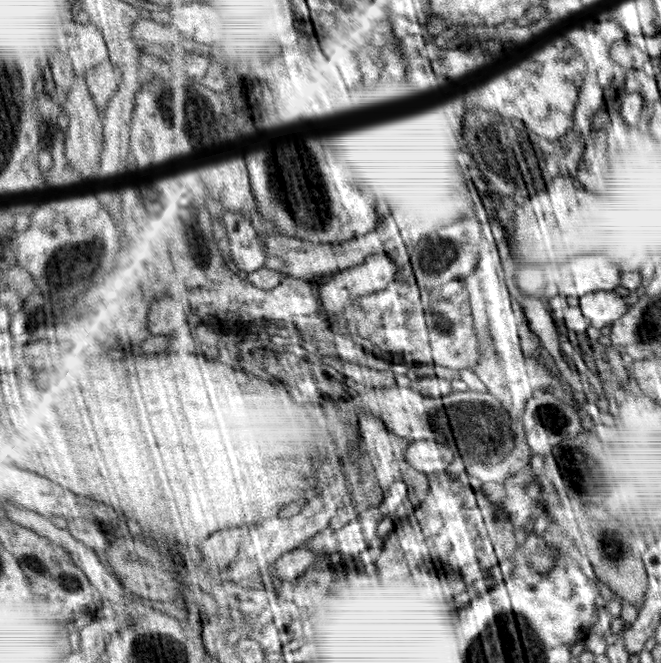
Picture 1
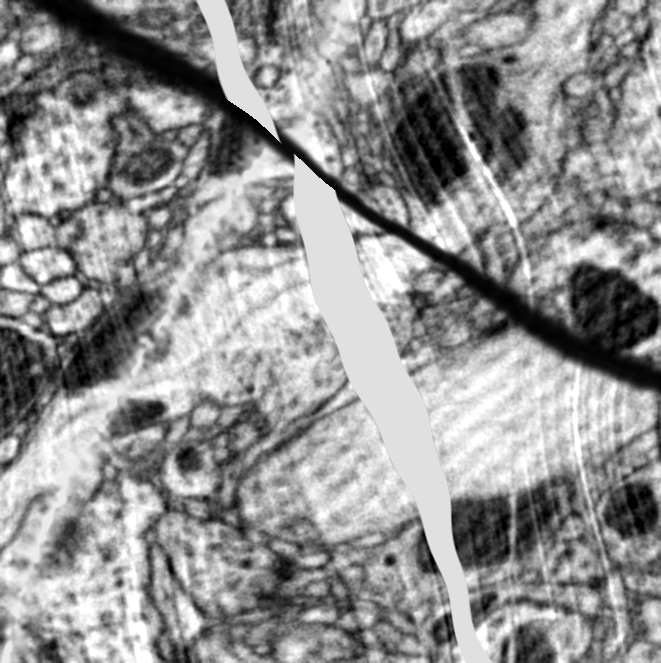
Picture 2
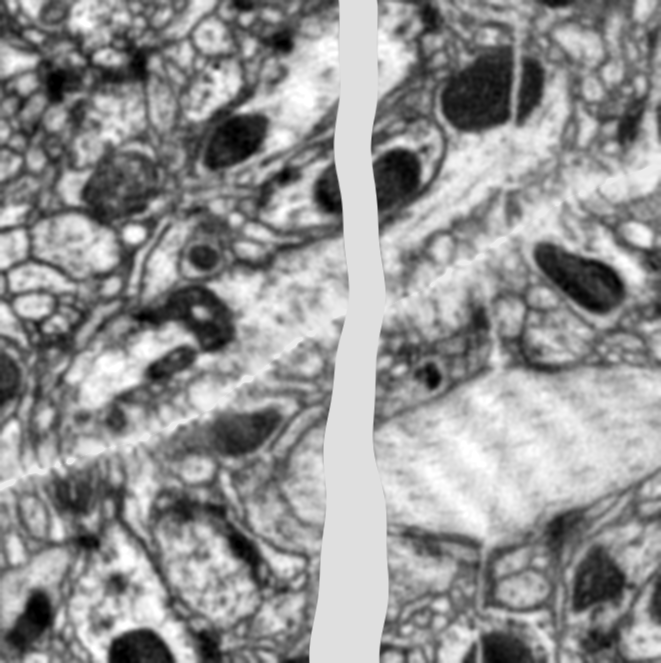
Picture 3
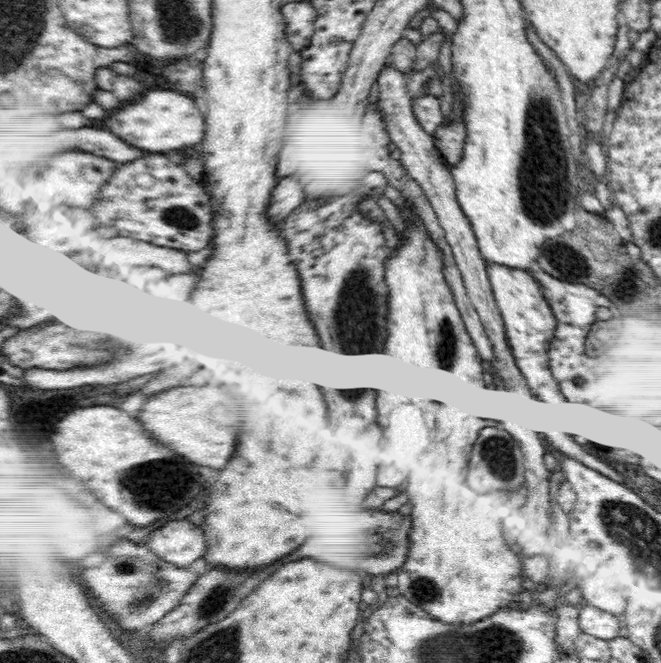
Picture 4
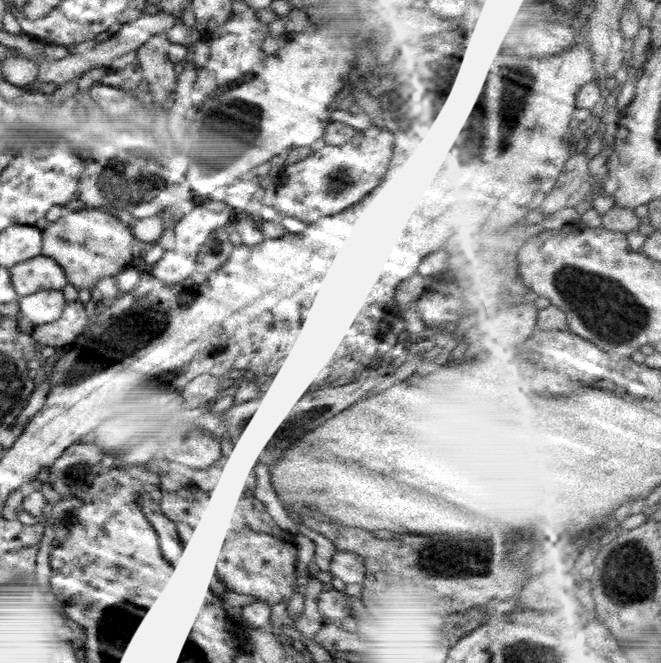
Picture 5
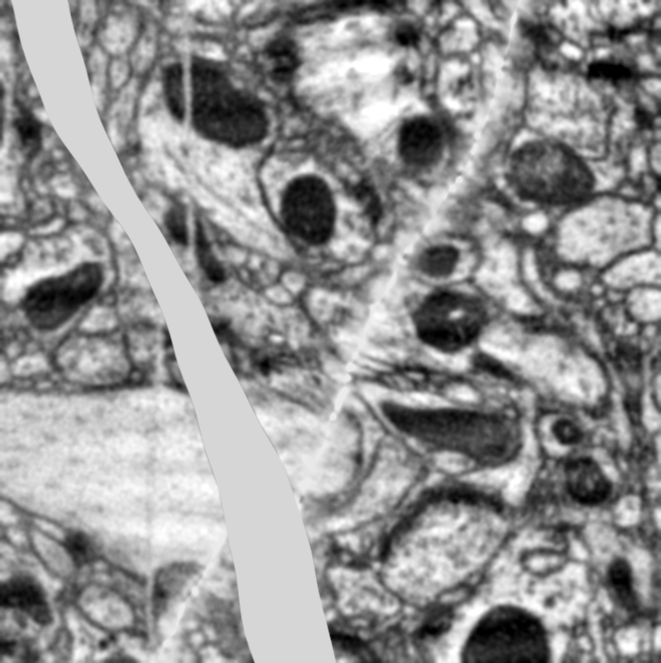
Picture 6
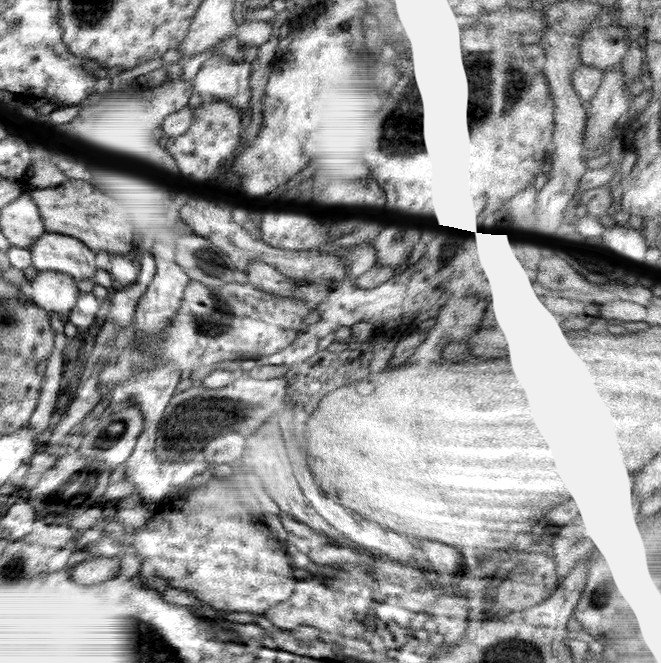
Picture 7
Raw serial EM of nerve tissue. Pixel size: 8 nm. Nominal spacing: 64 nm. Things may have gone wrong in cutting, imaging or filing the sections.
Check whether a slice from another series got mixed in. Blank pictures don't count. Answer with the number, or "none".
4

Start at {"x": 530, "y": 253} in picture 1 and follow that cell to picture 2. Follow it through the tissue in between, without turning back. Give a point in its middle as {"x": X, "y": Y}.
{"x": 98, "y": 241}

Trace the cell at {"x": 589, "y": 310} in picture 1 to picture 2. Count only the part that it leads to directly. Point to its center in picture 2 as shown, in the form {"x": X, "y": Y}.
{"x": 61, "y": 291}

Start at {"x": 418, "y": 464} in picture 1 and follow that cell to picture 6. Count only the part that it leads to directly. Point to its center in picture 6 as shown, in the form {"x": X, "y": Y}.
{"x": 453, "y": 462}

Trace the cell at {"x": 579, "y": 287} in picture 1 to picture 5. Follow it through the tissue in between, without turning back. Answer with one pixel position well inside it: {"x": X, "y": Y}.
{"x": 39, "y": 273}

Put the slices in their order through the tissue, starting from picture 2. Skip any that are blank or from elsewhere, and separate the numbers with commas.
2, 5, 3, 6, 7, 1

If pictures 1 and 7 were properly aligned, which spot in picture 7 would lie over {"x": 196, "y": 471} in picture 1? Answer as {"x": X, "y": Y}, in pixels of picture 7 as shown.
{"x": 425, "y": 484}

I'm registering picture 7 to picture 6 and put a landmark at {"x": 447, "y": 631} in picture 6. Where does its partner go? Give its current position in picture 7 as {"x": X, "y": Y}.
{"x": 200, "y": 637}

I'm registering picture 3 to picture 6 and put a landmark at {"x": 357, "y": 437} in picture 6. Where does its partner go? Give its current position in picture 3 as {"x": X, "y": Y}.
{"x": 297, "y": 459}

